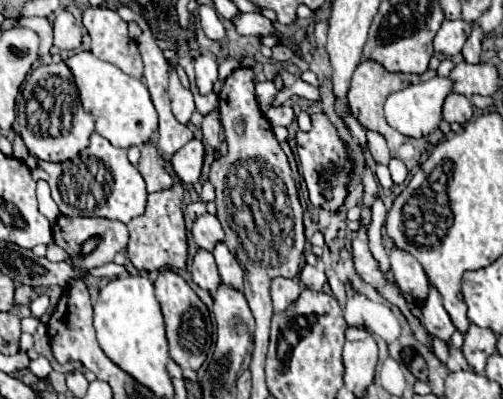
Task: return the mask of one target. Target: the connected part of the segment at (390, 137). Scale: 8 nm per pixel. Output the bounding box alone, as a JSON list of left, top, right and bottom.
[349,60,435,168]

